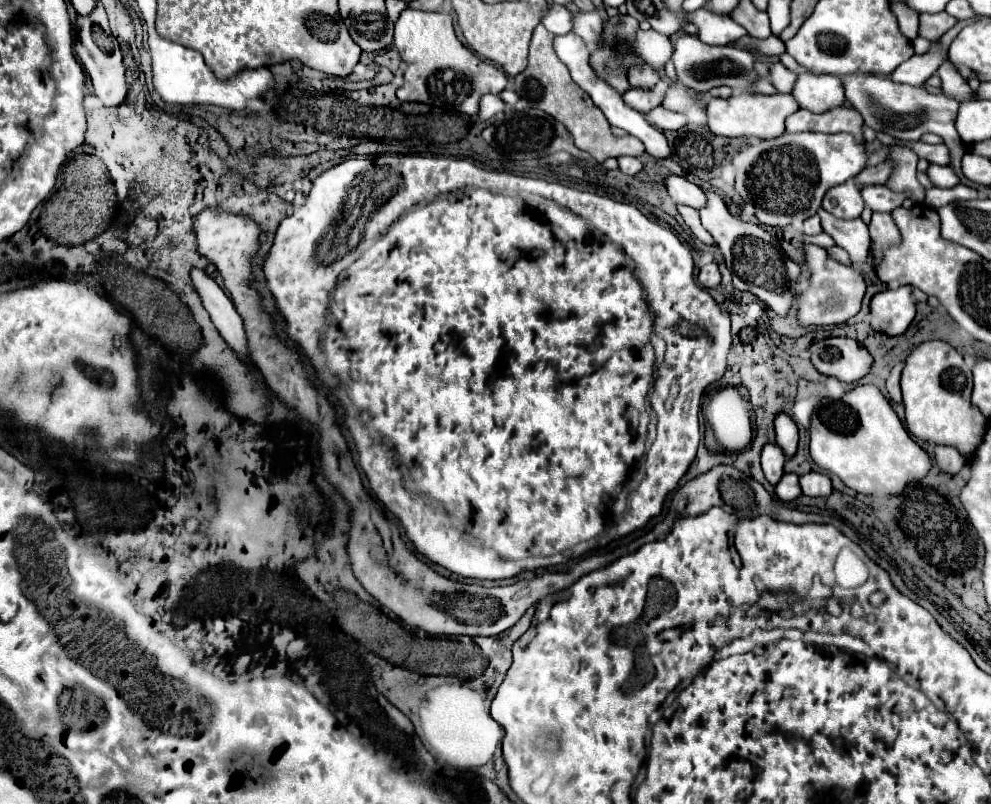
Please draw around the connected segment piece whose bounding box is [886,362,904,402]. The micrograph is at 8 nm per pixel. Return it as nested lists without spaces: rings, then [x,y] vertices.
[[[902,362],[902,366],[894,366],[890,378],[886,380],[888,394],[890,394],[890,398],[892,398],[894,402],[900,402],[900,400],[902,400],[902,394],[900,394],[900,374],[902,374],[902,368],[904,368],[904,362]]]

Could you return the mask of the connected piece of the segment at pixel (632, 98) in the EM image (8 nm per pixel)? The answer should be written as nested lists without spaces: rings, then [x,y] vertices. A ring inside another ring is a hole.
[[[628,88],[624,94],[624,100],[632,108],[638,108],[638,112],[642,114],[662,104],[662,96],[656,90],[648,90],[648,88]]]

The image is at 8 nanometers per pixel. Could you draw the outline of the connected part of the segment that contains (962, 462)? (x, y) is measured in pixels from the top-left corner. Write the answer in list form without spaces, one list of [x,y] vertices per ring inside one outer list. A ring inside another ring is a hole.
[[[936,446],[934,456],[940,470],[948,474],[958,474],[966,466],[966,456],[958,452],[954,446]]]

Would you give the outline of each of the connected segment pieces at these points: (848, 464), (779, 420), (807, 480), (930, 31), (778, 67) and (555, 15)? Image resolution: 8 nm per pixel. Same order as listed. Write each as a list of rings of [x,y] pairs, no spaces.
[[[860,384],[840,400],[818,406],[810,424],[812,460],[834,472],[860,494],[900,496],[908,484],[920,482],[932,468],[930,456],[908,436],[898,414],[874,384]]]
[[[780,412],[774,420],[776,426],[776,442],[786,452],[786,456],[794,456],[798,448],[798,426],[796,422],[786,414]]]
[[[808,472],[800,476],[800,486],[806,496],[830,496],[832,494],[832,482],[828,474]]]
[[[946,10],[936,12],[936,14],[920,14],[920,30],[918,30],[918,36],[920,38],[926,38],[930,42],[936,42],[954,24],[956,24],[954,16],[950,16]]]
[[[772,64],[770,66],[770,78],[772,78],[772,84],[778,88],[778,92],[790,94],[796,80],[798,80],[798,74],[790,72],[784,64]]]
[[[554,4],[554,6],[550,6],[550,16],[546,16],[546,20],[542,20],[542,24],[546,28],[550,28],[550,32],[556,32],[558,36],[560,34],[568,34],[574,28],[572,12],[566,6]]]

